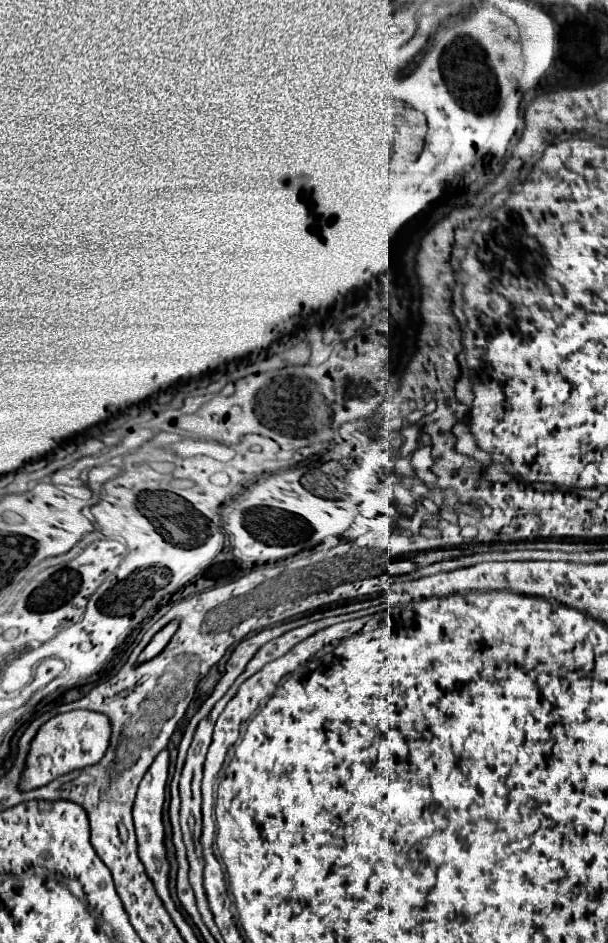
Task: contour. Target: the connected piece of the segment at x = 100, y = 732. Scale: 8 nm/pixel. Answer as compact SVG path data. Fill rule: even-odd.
M71 710L57 714L51 720L47 720L31 740L19 790L23 792L35 790L53 782L63 774L95 766L105 756L109 746L111 746L111 722L107 720L105 714L93 710Z

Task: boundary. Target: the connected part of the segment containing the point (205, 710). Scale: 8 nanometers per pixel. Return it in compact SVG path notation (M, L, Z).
M295 620L285 622L285 624L281 624L281 626L275 626L275 628L261 630L261 632L257 632L255 636L245 638L241 644L237 644L237 648L233 650L231 658L227 660L227 668L225 668L227 672L225 672L223 678L217 682L213 694L201 704L201 708L197 710L197 714L191 718L191 722L189 722L189 726L187 726L187 730L185 730L183 736L193 736L193 734L195 734L195 728L197 728L197 724L201 722L201 718L205 718L205 716L211 712L211 708L215 706L215 702L223 698L223 694L229 690L229 686L235 682L235 678L245 670L247 662L257 654L257 650L259 650L265 642L269 642L269 640L273 640L273 638L285 634L287 630L293 630L293 628L295 628Z

